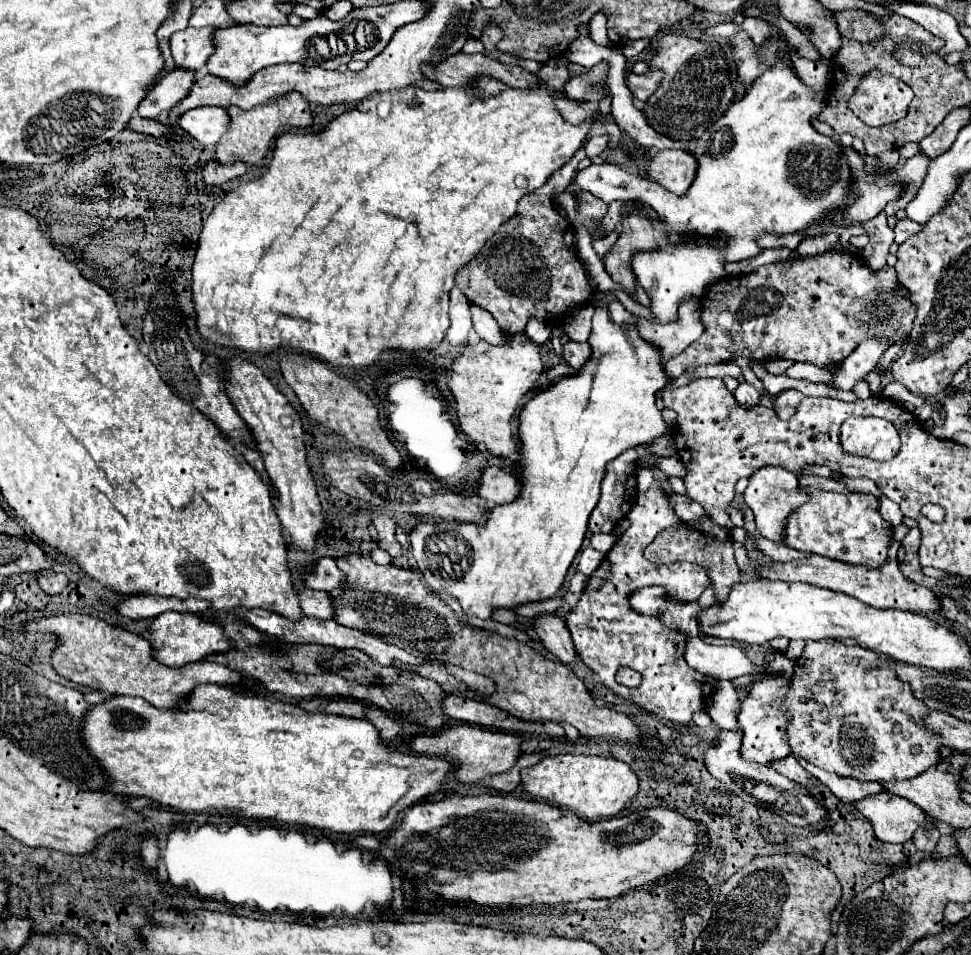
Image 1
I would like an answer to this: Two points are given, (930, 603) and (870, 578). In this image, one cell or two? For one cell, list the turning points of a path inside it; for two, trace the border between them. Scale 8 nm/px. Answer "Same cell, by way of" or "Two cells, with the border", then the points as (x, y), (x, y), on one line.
Same cell, by way of (920, 599), (906, 589), (887, 588)

